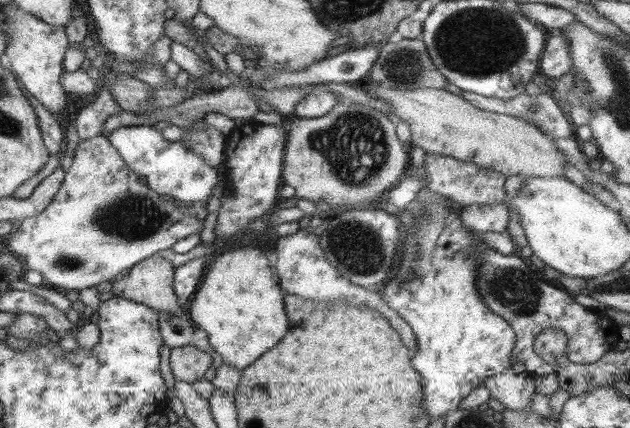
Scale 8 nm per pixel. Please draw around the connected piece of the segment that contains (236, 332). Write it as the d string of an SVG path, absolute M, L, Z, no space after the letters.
M236 249L227 251L213 259L204 271L202 283L195 293L186 316L196 329L205 331L211 347L219 353L223 363L235 370L243 371L259 359L263 353L270 351L287 335L289 319L286 315L284 295L278 280L273 278L269 260L259 249Z

